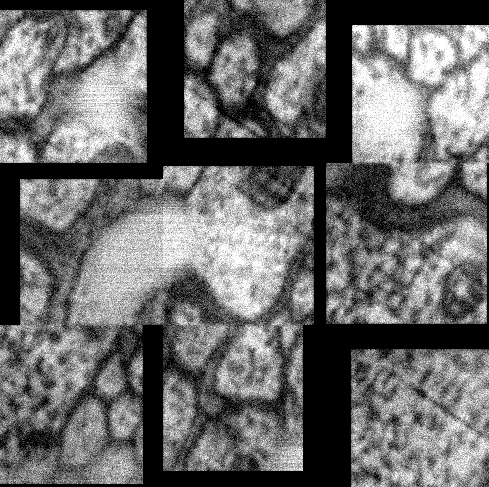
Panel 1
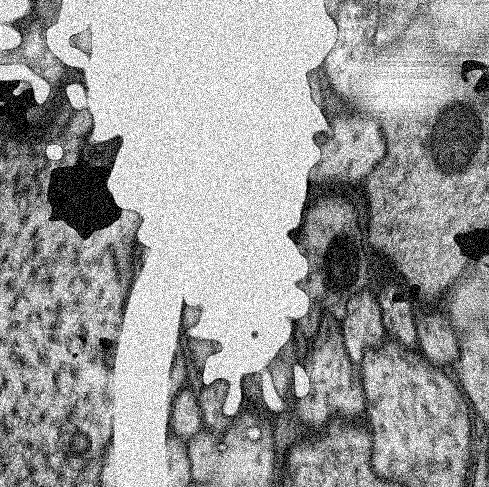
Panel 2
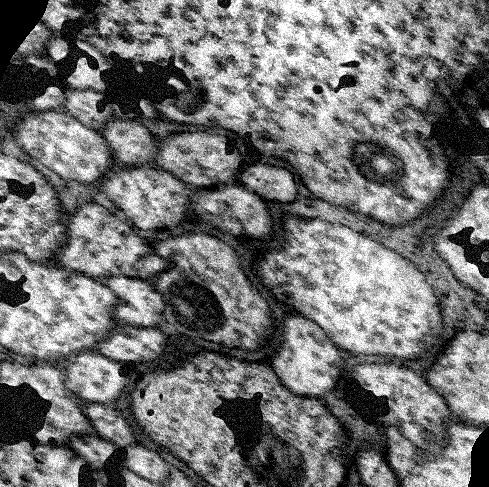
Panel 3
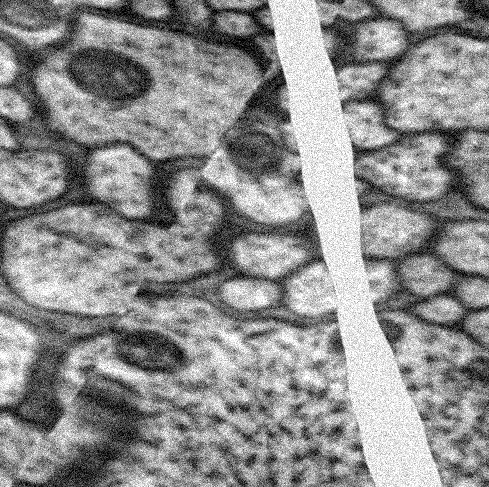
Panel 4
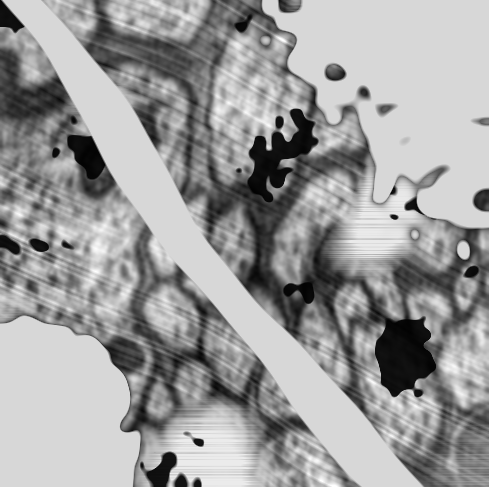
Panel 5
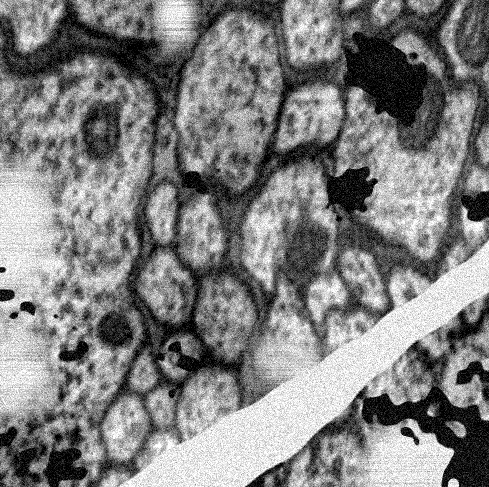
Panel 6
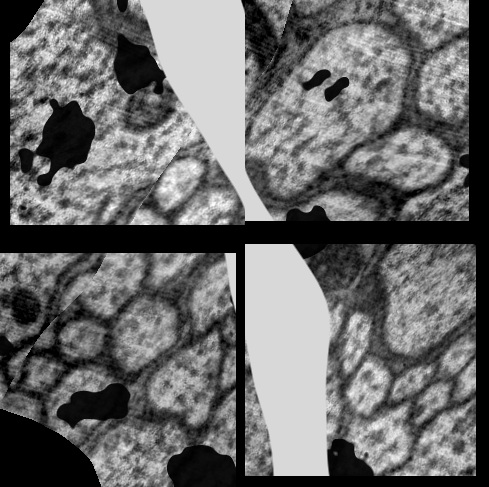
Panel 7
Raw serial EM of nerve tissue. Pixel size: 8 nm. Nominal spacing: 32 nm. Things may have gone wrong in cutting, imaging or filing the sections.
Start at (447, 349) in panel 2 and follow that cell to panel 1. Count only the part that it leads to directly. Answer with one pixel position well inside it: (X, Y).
(433, 51)

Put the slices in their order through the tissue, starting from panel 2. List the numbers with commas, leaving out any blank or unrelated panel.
2, 4, 7, 3, 1, 5, 6

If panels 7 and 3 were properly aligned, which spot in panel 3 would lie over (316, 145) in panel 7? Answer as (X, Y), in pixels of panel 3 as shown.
(309, 290)

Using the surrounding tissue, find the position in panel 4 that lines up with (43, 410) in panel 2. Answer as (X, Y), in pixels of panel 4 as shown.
(447, 402)

